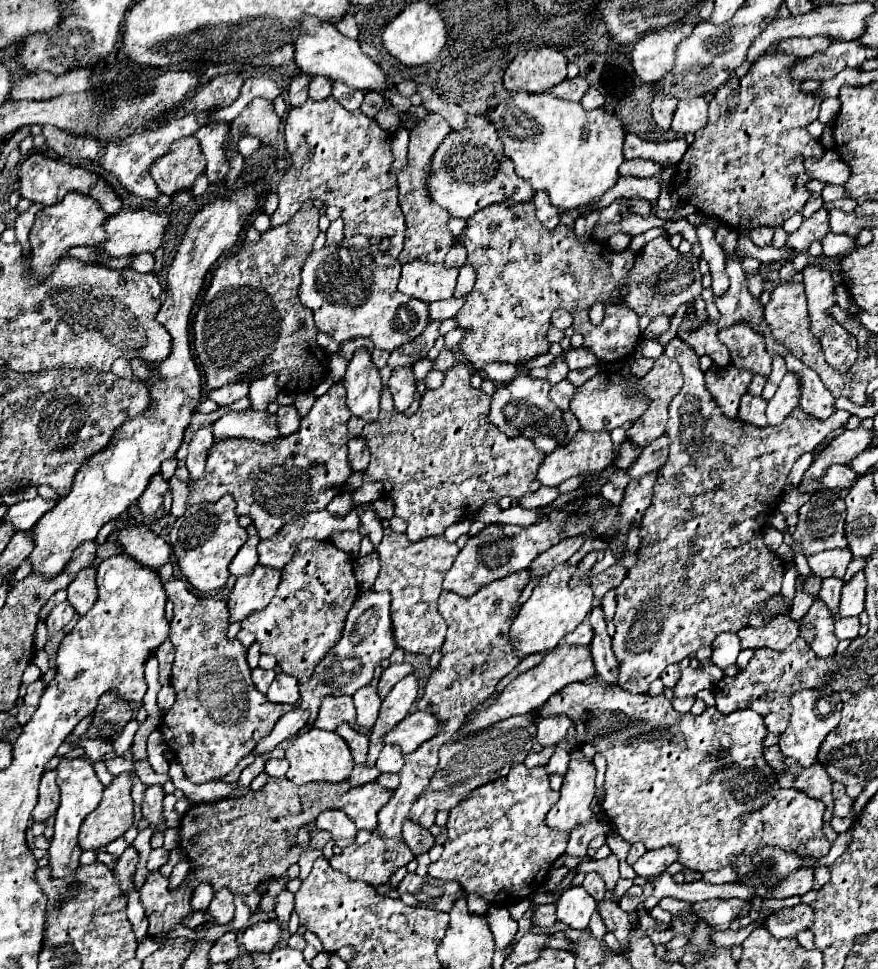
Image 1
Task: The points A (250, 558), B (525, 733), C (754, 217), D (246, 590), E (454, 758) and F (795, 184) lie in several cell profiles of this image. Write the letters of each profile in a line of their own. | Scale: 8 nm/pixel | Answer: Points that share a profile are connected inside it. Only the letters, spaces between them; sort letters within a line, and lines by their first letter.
A
B E
C F
D

